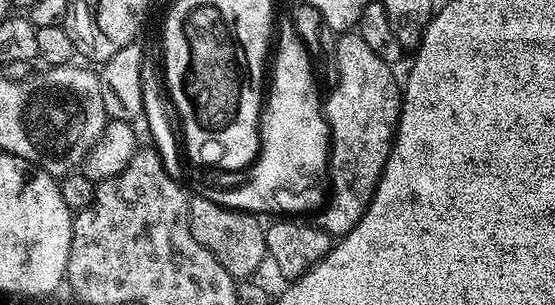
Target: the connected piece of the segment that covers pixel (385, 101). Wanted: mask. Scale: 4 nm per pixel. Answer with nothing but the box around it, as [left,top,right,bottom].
[318,32,402,236]

